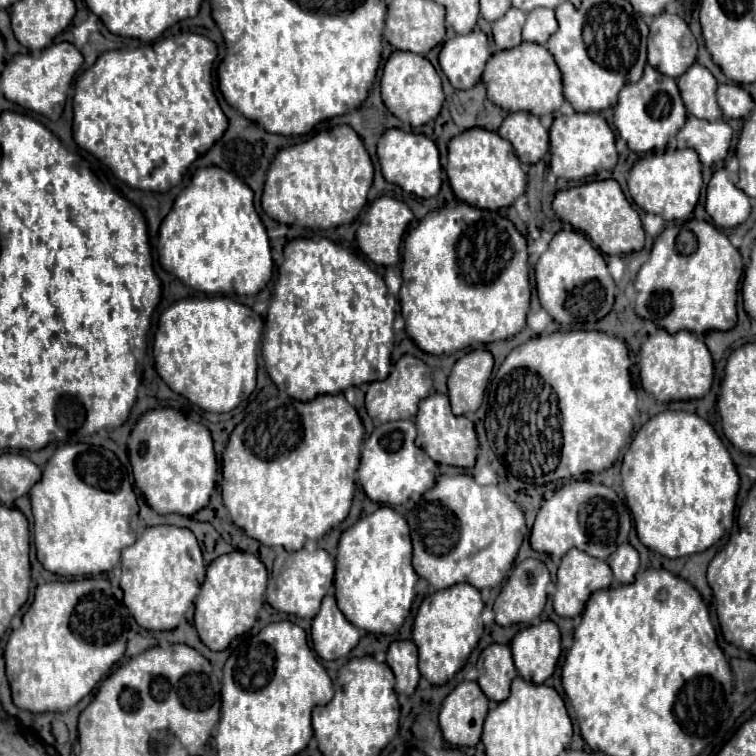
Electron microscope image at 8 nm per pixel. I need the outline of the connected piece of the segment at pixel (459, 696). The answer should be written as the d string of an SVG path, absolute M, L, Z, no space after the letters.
M473 681L459 683L443 701L439 727L443 739L457 747L473 747L481 739L489 699Z

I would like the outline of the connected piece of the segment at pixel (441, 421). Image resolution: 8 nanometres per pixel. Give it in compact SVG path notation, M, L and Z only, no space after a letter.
M431 393L427 399L419 403L419 413L415 417L417 425L417 445L435 461L453 467L473 467L477 457L477 435L473 423L467 417L457 417L451 413L447 395Z

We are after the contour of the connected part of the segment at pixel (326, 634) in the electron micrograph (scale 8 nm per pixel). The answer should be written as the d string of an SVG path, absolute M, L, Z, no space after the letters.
M331 595L323 597L321 609L313 619L311 641L323 661L335 661L347 655L359 641L359 629L345 619Z

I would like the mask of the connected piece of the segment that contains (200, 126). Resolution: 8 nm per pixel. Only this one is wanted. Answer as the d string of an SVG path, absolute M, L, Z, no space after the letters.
M181 33L181 35L173 35L167 39L159 39L155 43L149 43L145 47L133 49L133 51L107 51L103 55L99 55L99 59L87 69L83 71L77 81L75 81L75 95L73 95L73 137L77 141L77 145L85 151L89 151L91 155L95 155L99 161L103 161L115 175L117 179L121 179L123 183L127 183L133 189L141 189L141 191L169 191L171 187L175 187L187 167L203 153L207 153L211 149L211 145L215 141L219 141L219 135L223 135L223 131L227 129L227 117L223 115L217 97L213 93L213 85L211 85L211 73L213 73L213 61L217 57L217 47L211 39L203 37L203 35L195 35L195 33Z

